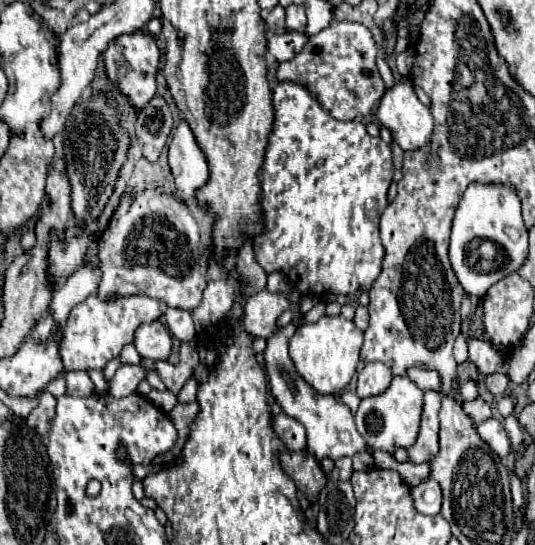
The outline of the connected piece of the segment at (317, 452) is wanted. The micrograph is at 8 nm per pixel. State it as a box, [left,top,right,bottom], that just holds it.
[263,317,369,461]

